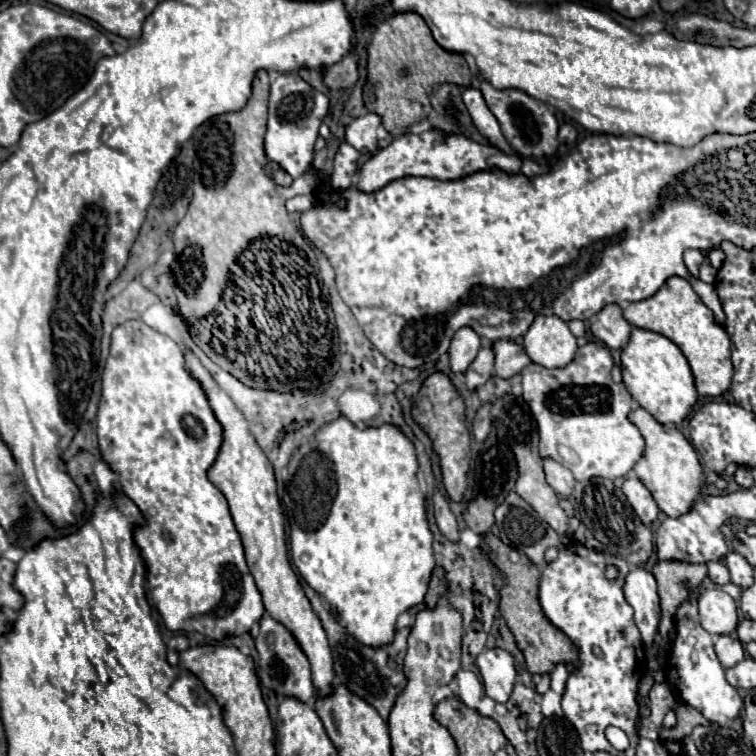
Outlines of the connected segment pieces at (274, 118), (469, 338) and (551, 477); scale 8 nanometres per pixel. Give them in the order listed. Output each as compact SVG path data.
M279 74L271 82L269 122L265 134L265 154L277 162L293 178L307 172L313 162L313 146L319 136L319 126L329 112L329 98L307 84L299 74Z
M463 326L461 330L457 330L457 334L451 340L451 348L449 348L451 370L465 372L469 364L473 362L473 358L477 356L479 346L481 346L481 338L473 328Z
M543 458L543 470L545 470L545 478L547 484L561 496L571 496L573 492L573 474L569 468L561 466L557 460L553 458Z

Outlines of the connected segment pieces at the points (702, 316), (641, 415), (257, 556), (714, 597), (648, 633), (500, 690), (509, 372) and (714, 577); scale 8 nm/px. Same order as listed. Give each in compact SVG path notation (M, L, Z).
M677 276L669 278L651 298L631 302L623 310L623 314L631 326L663 334L681 348L681 352L689 360L689 366L695 376L697 392L701 396L717 398L725 390L729 390L733 378L729 334L721 324L715 322L713 312L701 302L701 298L695 294L695 290L685 278L677 278Z
M637 408L631 412L631 422L637 424L641 430L647 446L641 460L635 464L637 478L649 488L653 494L657 506L671 518L679 518L687 512L691 512L695 500L701 496L701 488L705 486L705 474L703 466L699 462L699 456L695 448L689 444L689 440L675 428L675 426L663 426L659 424L647 410Z
M187 348L185 352L185 368L187 372L201 384L205 390L205 396L209 400L209 406L219 420L223 428L223 442L219 448L219 454L209 468L207 476L209 480L223 492L223 496L229 502L229 510L235 522L235 528L243 540L245 548L245 558L247 566L255 578L255 584L263 596L265 610L279 620L281 624L287 626L287 630L297 638L299 646L307 654L311 662L311 674L313 674L313 684L319 694L329 694L333 690L333 660L329 654L329 644L325 630L321 626L321 620L313 612L297 574L293 572L287 556L287 540L285 540L285 528L283 528L283 510L277 498L277 488L275 488L275 476L271 462L255 442L249 422L241 414L241 410L235 406L235 402L219 388L219 384L213 380L209 370L201 364L201 360Z
M705 588L701 592L699 616L701 616L701 626L713 636L735 632L739 622L735 600L721 588Z
M643 566L631 568L625 576L623 594L635 610L635 624L641 632L645 646L651 648L659 626L659 596L653 574Z
M491 648L481 652L475 664L483 678L487 696L495 702L507 702L517 678L513 656L503 648Z
M497 340L493 344L493 350L495 350L495 374L501 378L511 378L531 364L531 358L527 356L523 344L515 340Z
M709 562L707 568L709 568L709 578L711 578L711 582L715 582L715 584L719 584L719 586L731 582L729 568L727 568L725 564L721 564L721 562Z

